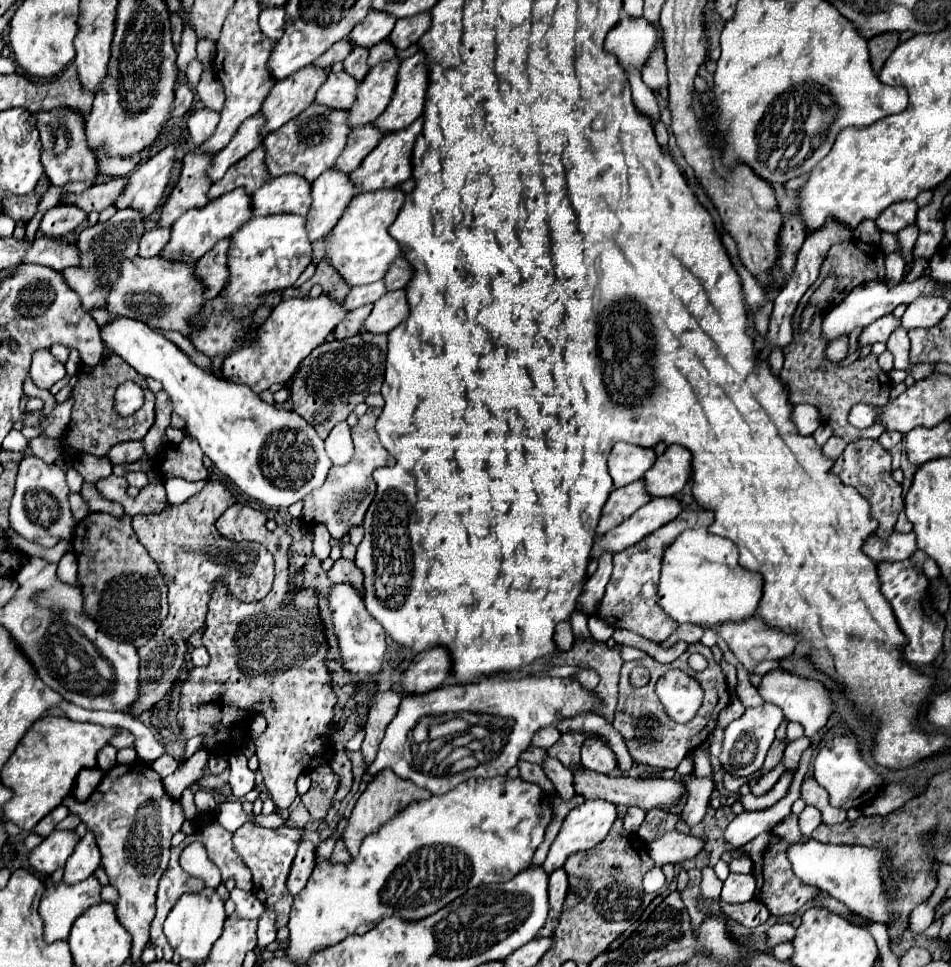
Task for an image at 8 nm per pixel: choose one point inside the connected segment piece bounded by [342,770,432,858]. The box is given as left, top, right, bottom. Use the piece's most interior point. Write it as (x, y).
(386, 795)

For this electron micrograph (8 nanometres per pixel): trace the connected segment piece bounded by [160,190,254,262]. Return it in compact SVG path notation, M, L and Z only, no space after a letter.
M232 190L212 202L208 202L202 208L194 208L188 210L186 214L182 214L174 224L172 224L172 236L170 242L166 244L166 248L162 250L160 256L168 258L168 260L198 260L200 256L204 256L208 250L212 250L212 246L222 240L222 238L230 238L238 226L244 226L244 222L248 222L254 214L252 214L252 198L246 190Z

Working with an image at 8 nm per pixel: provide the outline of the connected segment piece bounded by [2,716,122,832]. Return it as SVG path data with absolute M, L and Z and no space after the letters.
M66 716L40 718L20 740L2 770L2 782L14 790L14 798L4 806L4 818L16 822L24 832L32 832L46 814L50 814L66 796L70 796L80 770L98 766L98 752L120 732L122 728L74 722Z

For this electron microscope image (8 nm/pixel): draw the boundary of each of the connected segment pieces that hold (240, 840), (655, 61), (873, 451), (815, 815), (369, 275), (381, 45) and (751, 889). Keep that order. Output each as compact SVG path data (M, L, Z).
M244 801L242 807L249 812L248 820L244 826L240 826L234 832L234 850L252 872L252 882L254 882L252 892L262 900L266 910L276 914L276 928L282 928L288 924L288 916L290 916L290 908L292 908L292 894L286 890L286 876L290 872L290 864L292 864L294 854L300 844L300 832L290 826L280 826L280 828L256 826L256 822L252 822L251 818L253 815L252 803Z
M656 48L656 54L648 58L648 62L642 68L642 80L646 86L650 86L654 92L668 86L668 70L664 62L664 50Z
M858 440L858 442L850 442L832 466L834 474L844 476L844 484L852 484L858 492L864 492L864 496L868 496L868 502L874 508L872 514L876 514L874 518L878 518L878 528L874 532L874 536L878 536L878 538L890 538L892 536L898 514L904 510L902 486L894 482L890 462L892 462L890 452L884 450L878 444L878 440Z
M806 806L804 812L800 814L800 830L802 830L802 834L810 836L820 824L822 824L820 810L816 810L816 808L812 808L812 806Z
M400 188L358 194L348 204L338 224L332 228L326 258L344 276L344 280L350 286L362 286L362 284L372 284L376 280L382 280L384 274L388 272L388 266L398 256L404 256L402 246L388 234L388 228L392 226L400 208L404 206L404 198L406 194Z
M390 40L378 42L376 46L372 46L372 48L370 48L370 60L368 60L368 64L370 64L370 66L376 66L378 62L390 60L394 54L396 54L396 48L392 46L392 42L390 42Z
M730 874L722 888L722 900L728 904L742 904L754 898L756 884L752 874Z

